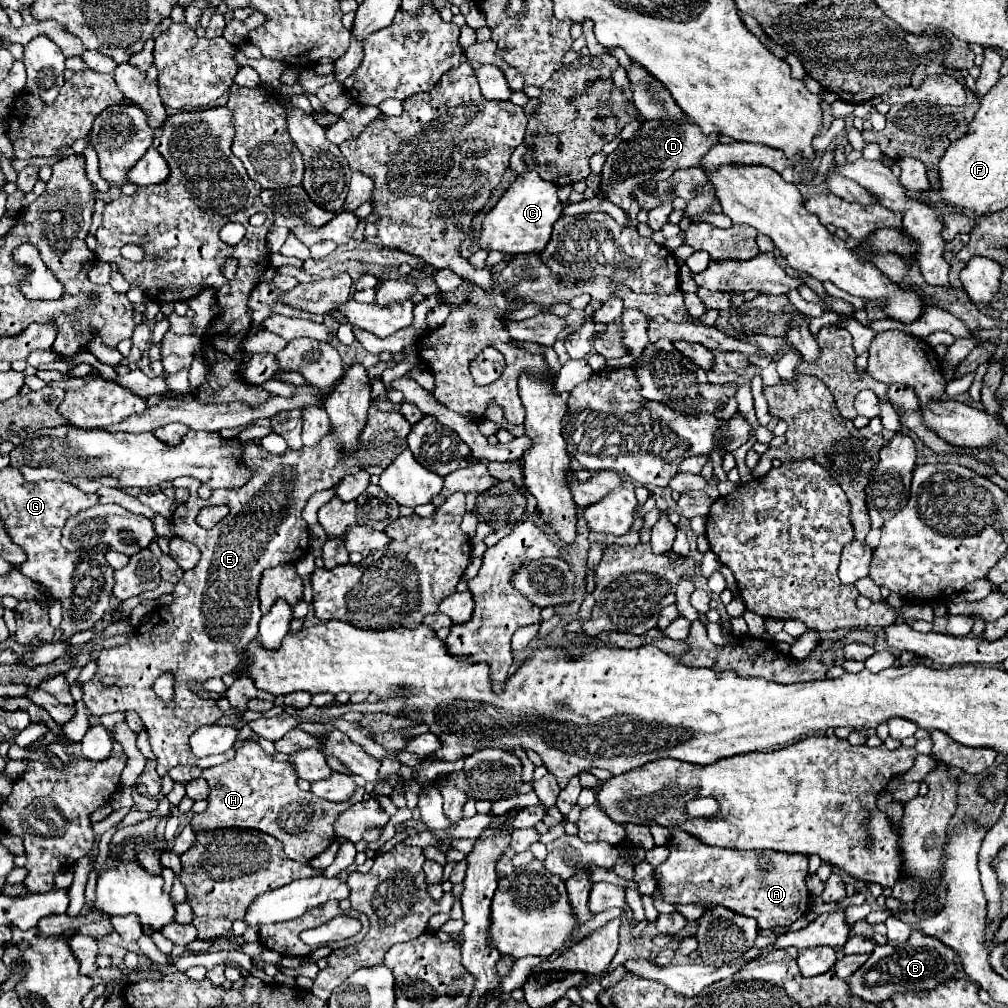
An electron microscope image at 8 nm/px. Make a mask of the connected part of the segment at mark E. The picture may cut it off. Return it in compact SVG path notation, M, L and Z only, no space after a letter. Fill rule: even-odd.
M332 436L322 438L314 448L288 448L284 454L270 454L260 444L248 444L244 450L242 458L254 466L254 476L240 490L214 490L208 500L202 500L196 492L200 488L196 478L174 480L174 486L190 490L190 498L174 510L170 518L172 528L176 536L198 546L202 558L192 570L184 572L172 592L174 600L166 606L158 606L148 618L148 624L138 626L136 640L100 652L94 682L82 686L82 702L96 718L116 710L138 712L150 736L150 746L158 760L156 772L160 776L166 776L170 768L178 765L206 769L234 758L234 748L207 756L203 761L190 752L190 734L204 724L216 724L224 716L216 700L200 698L190 690L190 684L202 684L214 676L246 670L244 650L258 638L258 622L262 618L258 606L262 570L296 562L308 552L308 524L300 516L304 504L314 492L326 490L346 474L360 470L354 454L348 458L340 456L340 446ZM208 504L226 504L230 508L230 514L210 530L196 524L198 512ZM164 672L176 678L174 704L154 704L152 684ZM102 676L118 676L120 680L112 688L104 688L98 682Z

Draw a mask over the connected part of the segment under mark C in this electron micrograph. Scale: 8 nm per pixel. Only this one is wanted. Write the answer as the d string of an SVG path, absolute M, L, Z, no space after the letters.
M534 170L524 172L506 190L500 202L486 214L478 244L484 250L498 250L508 256L540 252L550 240L552 226L560 216L562 216L562 202L556 196L556 184L542 180Z

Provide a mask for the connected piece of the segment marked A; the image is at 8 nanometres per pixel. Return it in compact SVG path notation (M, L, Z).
M678 826L672 828L672 838L668 842L670 848L670 856L666 858L666 862L662 862L662 866L658 866L658 872L662 874L662 896L666 902L670 904L704 904L704 908L714 908L714 906L726 906L738 914L744 916L752 916L758 918L758 928L766 930L766 928L776 928L776 926L792 926L802 914L808 912L808 888L806 888L806 876L808 876L808 856L802 854L786 854L786 852L776 852L776 850L734 850L734 848L716 848L716 846L706 846L702 840L698 840L692 834L686 834L684 830L680 830Z

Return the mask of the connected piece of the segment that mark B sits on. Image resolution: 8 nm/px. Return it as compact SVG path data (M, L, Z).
M912 930L908 942L904 942L902 946L878 944L870 954L868 962L860 966L860 970L854 972L846 982L852 994L860 996L862 1000L878 1004L878 1002L890 1000L890 994L934 990L934 986L954 980L960 968L962 966L958 964L958 954L954 954L950 946L938 942L938 938L930 938L928 934Z

